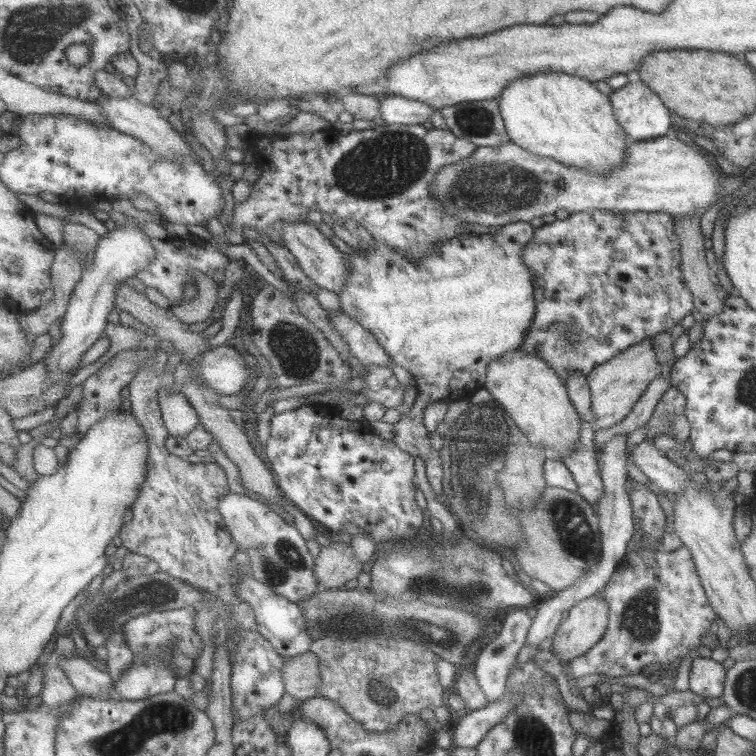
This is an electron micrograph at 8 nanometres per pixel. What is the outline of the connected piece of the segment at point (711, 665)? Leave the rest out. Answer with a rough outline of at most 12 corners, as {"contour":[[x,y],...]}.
{"contour":[[710,657],[695,658],[688,690],[719,702],[726,670]]}

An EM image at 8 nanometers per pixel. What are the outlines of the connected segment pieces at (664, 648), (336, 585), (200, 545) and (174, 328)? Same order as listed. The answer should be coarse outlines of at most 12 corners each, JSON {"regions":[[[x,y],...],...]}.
{"regions":[[[683,545],[625,553],[593,595],[596,645],[587,674],[669,671],[715,617]],[[348,544],[323,547],[316,557],[324,589],[345,589],[363,572]],[[147,350],[128,386],[149,474],[118,543],[241,601],[227,471],[169,452]],[[122,282],[116,307],[195,363],[213,349],[169,308]]]}

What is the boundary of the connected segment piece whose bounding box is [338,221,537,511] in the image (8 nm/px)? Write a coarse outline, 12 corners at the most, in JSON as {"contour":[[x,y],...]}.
{"contour":[[529,222],[443,241],[416,260],[348,256],[342,310],[415,378],[394,425],[425,460],[439,400],[471,400],[528,338]]}

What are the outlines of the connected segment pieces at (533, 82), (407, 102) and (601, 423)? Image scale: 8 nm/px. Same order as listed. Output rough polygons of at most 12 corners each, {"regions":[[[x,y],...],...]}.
{"regions":[[[555,71],[508,84],[511,140],[599,174],[630,140],[608,96]],[[403,96],[381,101],[380,124],[429,125],[435,108]],[[652,339],[587,374],[597,429],[627,417],[658,376]]]}

